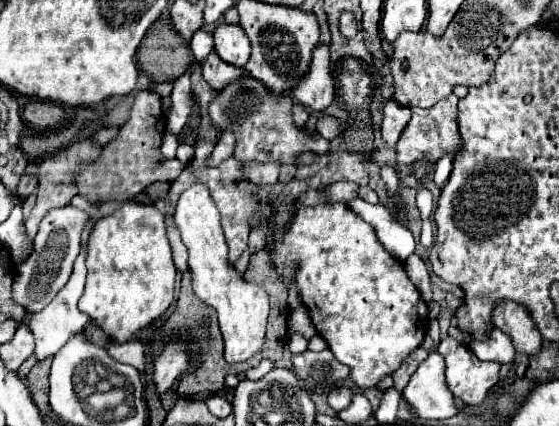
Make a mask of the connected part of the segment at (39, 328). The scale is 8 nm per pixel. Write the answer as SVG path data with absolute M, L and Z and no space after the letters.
M88 240L82 244L80 256L78 256L76 262L74 262L74 272L72 272L68 284L56 294L56 298L54 298L46 308L42 308L40 312L32 312L32 316L30 316L30 312L26 312L26 314L22 316L22 322L20 322L20 324L26 324L26 326L32 330L34 340L36 340L36 348L34 348L36 360L44 360L44 358L54 356L54 354L68 342L68 338L70 338L72 334L80 332L80 330L88 324L88 320L90 320L86 314L82 314L82 312L78 310L78 300L80 300L80 296L82 296L84 278L86 278L86 266L84 266L86 248L88 248L86 244L88 244Z

